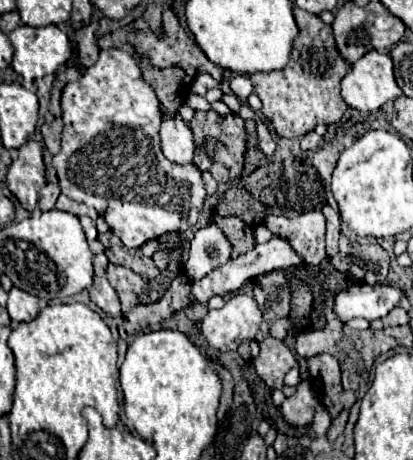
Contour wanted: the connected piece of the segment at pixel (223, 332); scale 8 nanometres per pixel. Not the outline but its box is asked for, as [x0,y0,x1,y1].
[202,294,262,350]

